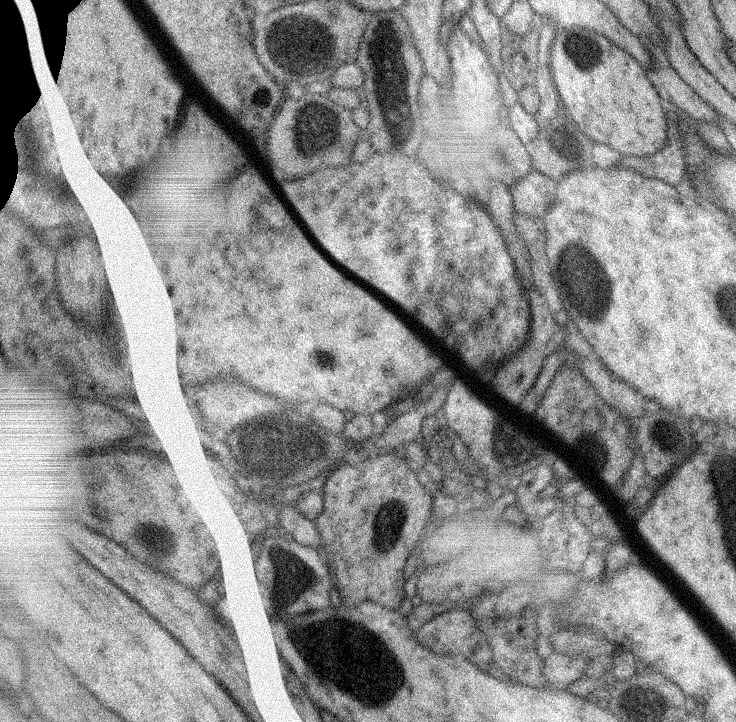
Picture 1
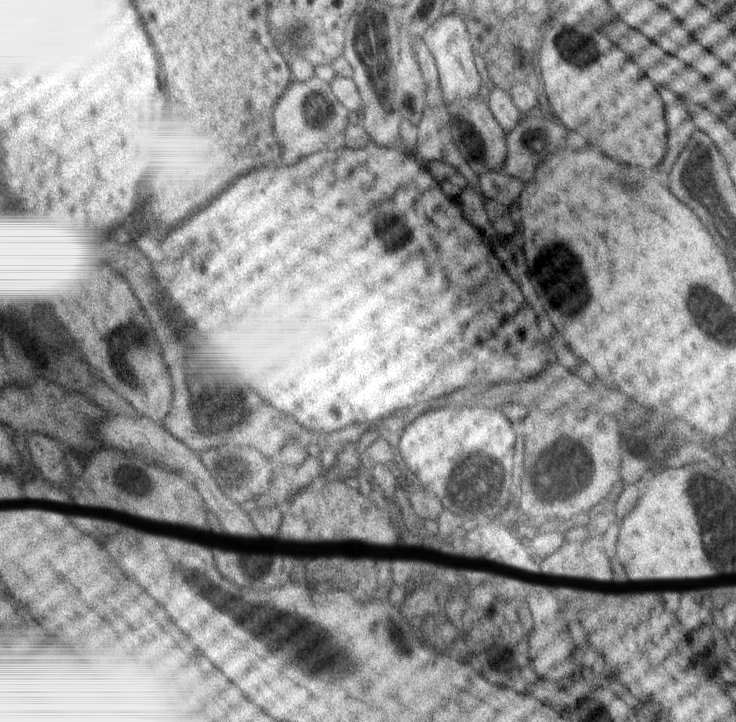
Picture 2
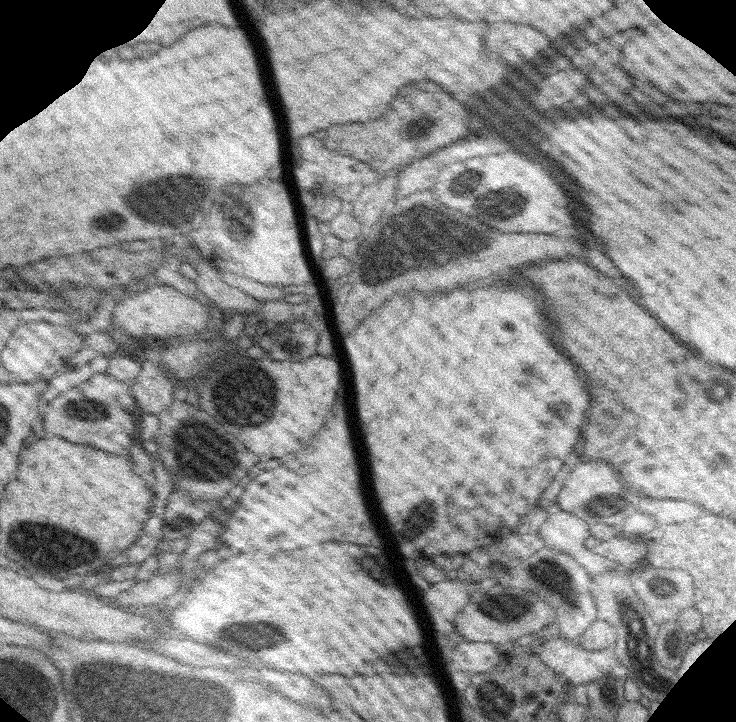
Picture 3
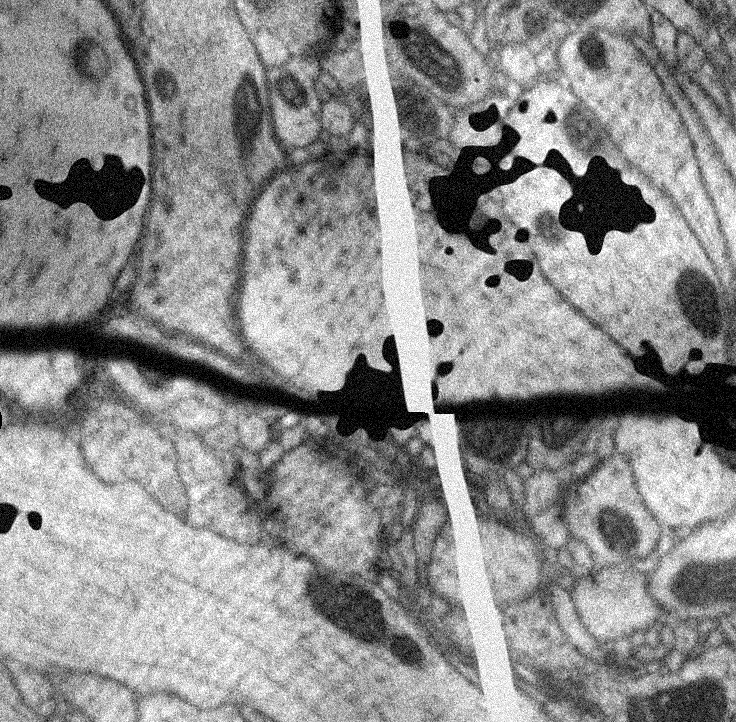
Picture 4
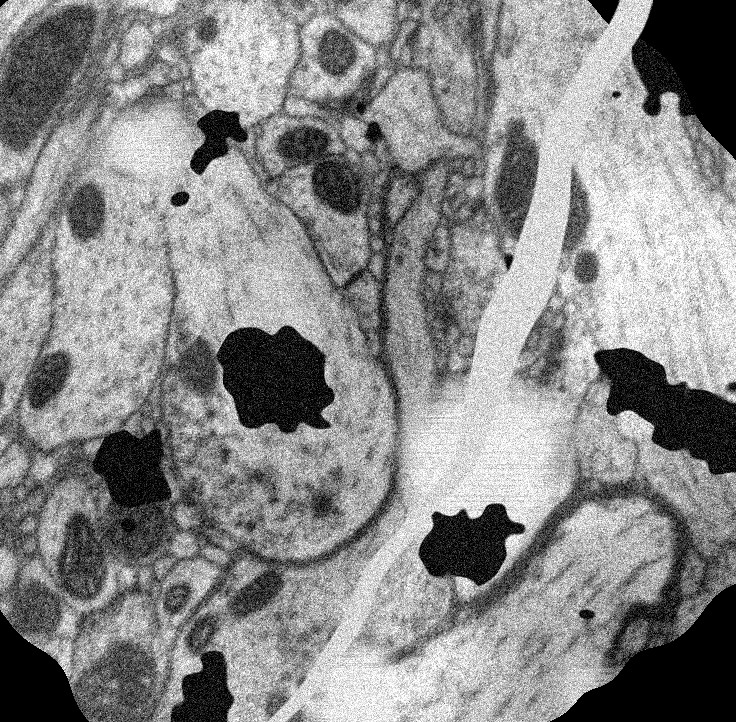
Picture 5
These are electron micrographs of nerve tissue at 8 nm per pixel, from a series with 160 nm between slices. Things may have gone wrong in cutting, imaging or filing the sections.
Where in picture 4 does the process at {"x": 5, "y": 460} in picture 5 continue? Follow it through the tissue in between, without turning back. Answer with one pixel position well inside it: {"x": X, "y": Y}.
{"x": 517, "y": 62}

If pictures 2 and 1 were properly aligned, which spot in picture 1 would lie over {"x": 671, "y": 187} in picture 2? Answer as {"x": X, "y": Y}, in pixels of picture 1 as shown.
{"x": 678, "y": 182}

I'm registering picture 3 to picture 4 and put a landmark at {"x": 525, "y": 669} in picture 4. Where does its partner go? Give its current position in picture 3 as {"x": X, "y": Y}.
{"x": 46, "y": 276}

